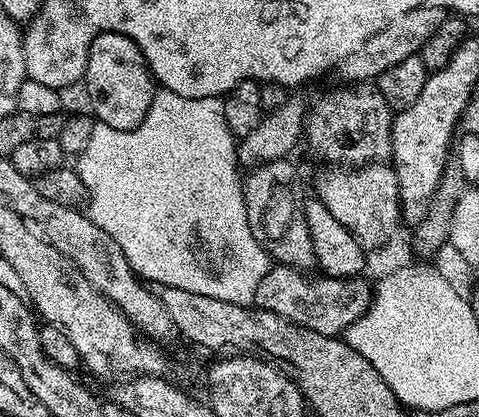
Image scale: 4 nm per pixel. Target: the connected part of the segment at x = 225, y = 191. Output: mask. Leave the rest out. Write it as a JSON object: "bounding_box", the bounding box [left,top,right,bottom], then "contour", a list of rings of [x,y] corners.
{"bounding_box":[74,91,270,305],"contour":[[[157,91],[146,118],[138,127],[130,130],[114,130],[114,126],[97,122],[94,134],[90,134],[86,150],[82,150],[82,154],[75,157],[74,169],[88,192],[86,215],[98,226],[102,226],[102,230],[106,230],[106,234],[110,234],[110,238],[114,238],[118,246],[122,246],[122,254],[126,254],[126,260],[130,262],[130,266],[141,280],[152,284],[156,282],[155,285],[165,288],[178,286],[178,290],[190,290],[190,294],[206,294],[206,298],[222,298],[222,302],[251,305],[258,284],[266,277],[269,270],[270,257],[267,250],[258,242],[258,238],[254,238],[254,230],[250,230],[250,222],[246,218],[242,172],[236,158],[237,147],[237,137],[232,135],[230,126],[226,126],[224,102],[221,97],[182,98],[182,94]]]}

